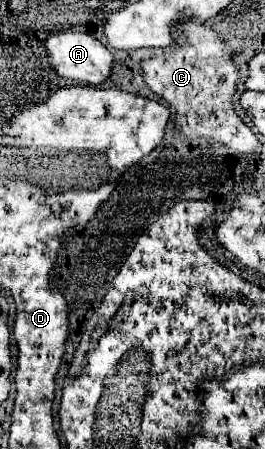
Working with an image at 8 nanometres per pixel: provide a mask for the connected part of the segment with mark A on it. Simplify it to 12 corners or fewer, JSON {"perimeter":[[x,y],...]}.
{"perimeter":[[90,33],[50,35],[46,49],[60,77],[100,85],[112,53]]}

